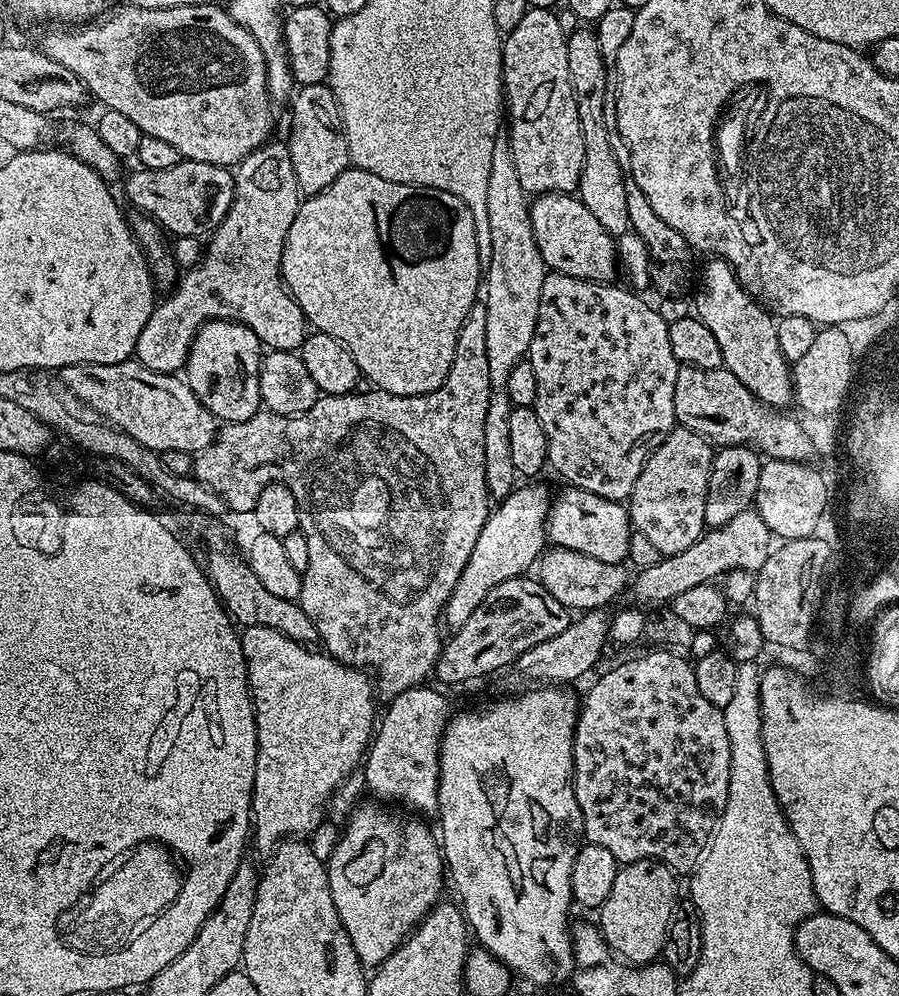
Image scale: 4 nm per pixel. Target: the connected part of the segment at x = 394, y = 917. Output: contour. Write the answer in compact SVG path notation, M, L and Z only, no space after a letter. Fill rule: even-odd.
M371 802L372 804L364 804L361 808L356 808L352 812L352 817L348 820L348 825L344 828L344 833L340 836L340 841L332 848L332 853L326 856L326 867L328 870L328 881L330 882L330 895L334 897L334 910L338 910L338 918L342 918L342 926L346 930L346 934L350 938L350 942L354 946L354 950L358 954L360 963L365 966L379 966L382 962L386 962L386 958L390 958L390 954L394 954L394 950L398 950L398 946L407 936L415 930L416 925L436 907L441 899L440 891L443 890L444 884L446 888L446 865L442 855L442 845L438 839L437 833L432 832L423 824L423 819L412 818L416 820L408 820L404 824L404 820L396 812L391 812L391 807L385 806L380 802Z

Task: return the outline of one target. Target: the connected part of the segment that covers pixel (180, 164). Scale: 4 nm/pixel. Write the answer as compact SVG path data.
M181 159L167 170L137 167L123 177L124 192L137 213L156 221L173 237L207 237L226 218L236 193L235 175L223 164Z

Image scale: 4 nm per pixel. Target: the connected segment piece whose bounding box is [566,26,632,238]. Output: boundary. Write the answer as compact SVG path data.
M581 26L576 33L567 37L566 63L570 66L570 82L578 106L578 122L582 126L584 143L584 161L578 199L615 238L630 231L632 223L630 209L626 207L626 182L624 181L626 168L614 154L614 146L610 146L610 134L613 129L610 127L610 117L606 114L606 98L610 95L610 84L608 88L610 68L604 63L598 38L591 27Z

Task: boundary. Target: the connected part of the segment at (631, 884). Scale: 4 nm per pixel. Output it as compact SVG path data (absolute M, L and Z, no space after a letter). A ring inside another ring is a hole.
M639 860L616 869L614 887L598 910L604 941L621 961L633 966L651 964L663 953L676 908L677 873L658 860Z

